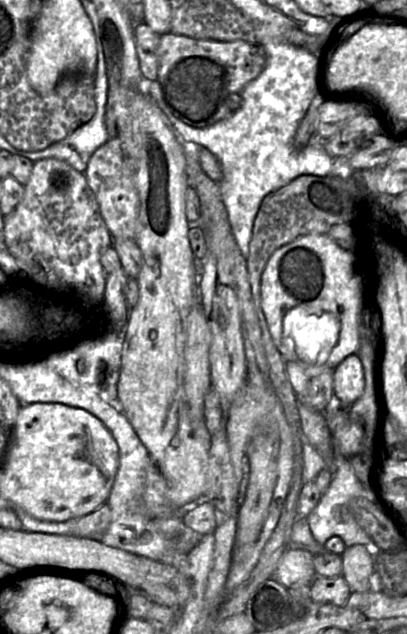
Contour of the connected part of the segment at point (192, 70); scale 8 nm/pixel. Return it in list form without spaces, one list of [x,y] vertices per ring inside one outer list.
[[[167,33],[160,39],[158,62],[156,82],[172,116],[189,126],[206,128],[240,108],[242,91],[263,71],[266,54],[259,44],[243,40],[222,42]]]

